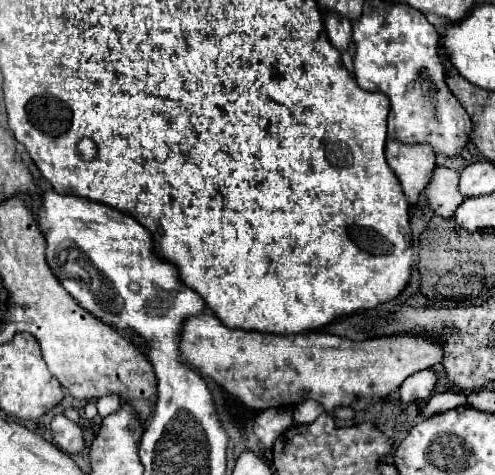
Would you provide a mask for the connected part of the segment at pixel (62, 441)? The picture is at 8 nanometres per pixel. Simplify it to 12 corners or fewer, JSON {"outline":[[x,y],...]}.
{"outline":[[63,414],[51,422],[53,442],[67,454],[87,450],[83,428]]}

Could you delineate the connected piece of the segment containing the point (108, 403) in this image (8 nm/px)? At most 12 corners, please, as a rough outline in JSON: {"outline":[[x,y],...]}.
{"outline":[[119,394],[97,398],[99,416],[109,416],[121,404]]}

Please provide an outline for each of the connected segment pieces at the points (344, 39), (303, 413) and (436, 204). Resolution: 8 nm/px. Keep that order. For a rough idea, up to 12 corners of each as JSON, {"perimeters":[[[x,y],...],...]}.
{"perimeters":[[[325,16],[325,30],[339,52],[347,52],[353,24]],[[306,400],[292,409],[294,425],[309,424],[324,413],[321,404]],[[435,166],[425,188],[429,208],[441,218],[463,202],[459,174]]]}

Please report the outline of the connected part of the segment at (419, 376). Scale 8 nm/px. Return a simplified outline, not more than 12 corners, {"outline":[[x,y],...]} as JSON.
{"outline":[[433,370],[415,372],[399,386],[403,402],[427,400]]}

